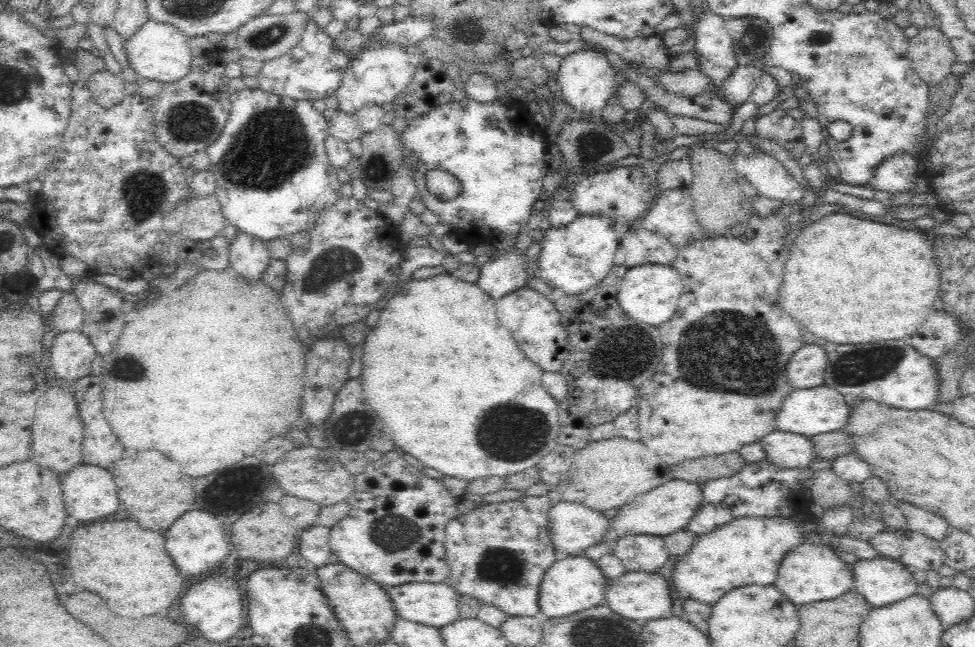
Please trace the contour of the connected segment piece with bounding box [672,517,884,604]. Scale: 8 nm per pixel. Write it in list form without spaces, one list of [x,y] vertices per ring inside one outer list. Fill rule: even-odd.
[[[744,518],[732,520],[708,534],[699,536],[692,549],[676,562],[672,584],[680,598],[698,600],[704,604],[716,604],[728,590],[741,586],[772,584],[784,554],[803,543],[823,544],[832,550],[839,549],[851,553],[862,560],[880,558],[880,553],[870,545],[870,541],[858,540],[854,535],[835,537],[826,535],[819,540],[818,535],[806,538],[794,519]]]

